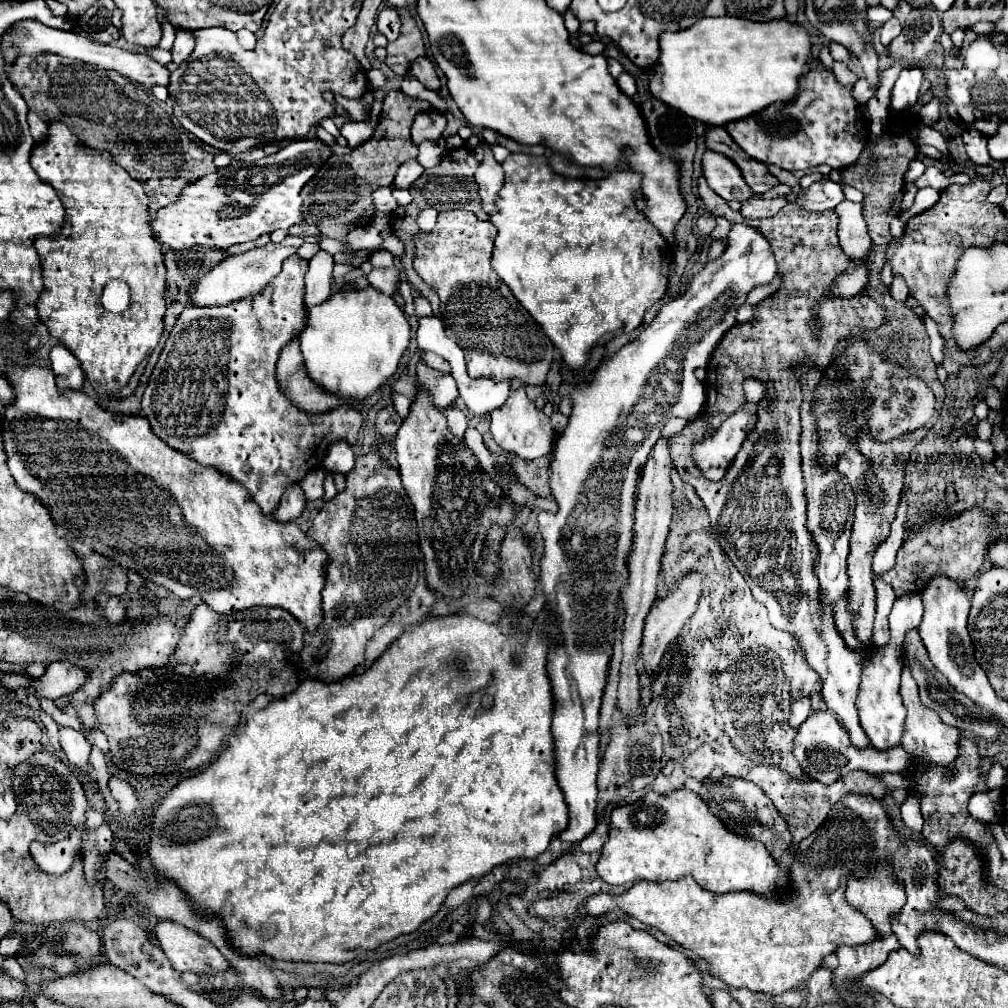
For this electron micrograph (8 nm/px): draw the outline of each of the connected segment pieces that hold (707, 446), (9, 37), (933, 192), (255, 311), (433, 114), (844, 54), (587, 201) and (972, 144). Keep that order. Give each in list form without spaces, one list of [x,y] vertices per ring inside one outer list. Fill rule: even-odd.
[[[753,377],[743,383],[743,391],[745,391],[745,405],[741,405],[741,409],[737,413],[733,413],[729,419],[725,419],[719,429],[709,433],[709,437],[703,437],[701,441],[695,441],[695,445],[693,445],[693,463],[697,465],[697,469],[701,469],[701,475],[707,481],[721,481],[725,477],[725,473],[729,469],[729,463],[733,463],[733,457],[739,453],[745,437],[753,431],[753,425],[757,423],[759,405],[763,401],[769,401],[765,383],[757,381]]]
[[[23,19],[23,21],[17,21],[7,33],[3,33],[1,37],[1,49],[3,49],[3,57],[9,65],[13,65],[17,61],[17,57],[23,53],[23,55],[29,55],[29,57],[35,57],[35,55],[43,55],[43,53],[55,53],[55,55],[61,55],[61,57],[71,57],[71,59],[77,59],[77,61],[83,61],[83,63],[91,63],[91,65],[99,65],[103,69],[113,69],[113,71],[119,71],[123,77],[151,89],[155,85],[163,85],[163,87],[169,87],[169,69],[159,65],[155,59],[151,59],[147,53],[133,53],[133,51],[127,51],[127,49],[119,49],[119,47],[113,47],[113,45],[101,45],[101,43],[95,43],[95,41],[89,41],[87,37],[75,33],[75,31],[59,31],[59,29],[51,29],[35,19]]]
[[[933,187],[919,189],[919,191],[917,191],[917,197],[915,197],[913,207],[911,207],[909,211],[905,211],[905,213],[901,213],[901,215],[899,215],[899,217],[901,217],[901,221],[903,221],[903,223],[907,223],[911,217],[915,217],[915,215],[923,213],[925,209],[933,207],[937,199],[939,199],[939,191],[937,191],[937,189],[933,189]]]
[[[293,255],[289,257],[289,263],[283,263],[283,271],[261,293],[253,297],[239,299],[235,303],[229,303],[227,307],[187,307],[179,315],[161,351],[141,403],[143,415],[151,423],[155,435],[159,435],[169,447],[187,453],[197,463],[215,467],[233,481],[245,485],[253,495],[253,501],[261,507],[265,515],[275,513],[279,499],[289,485],[297,483],[307,471],[322,465],[327,449],[333,443],[347,441],[349,445],[355,445],[359,439],[359,429],[363,425],[359,409],[341,407],[309,415],[293,405],[293,401],[285,397],[277,383],[275,369],[279,353],[289,341],[297,339],[301,335],[301,329],[305,327],[305,273],[307,261],[299,255]],[[167,387],[173,387],[175,393],[169,393]],[[169,415],[175,415],[179,423],[177,427],[165,427]]]
[[[429,109],[425,113],[419,113],[413,121],[413,127],[411,127],[411,135],[413,135],[413,143],[421,143],[425,139],[431,139],[431,141],[437,141],[443,131],[447,127],[447,119],[443,115],[443,111],[439,109]]]
[[[831,41],[829,43],[829,49],[831,49],[831,55],[833,55],[833,59],[837,59],[837,61],[843,61],[843,63],[849,63],[849,59],[851,59],[851,53],[843,47],[843,45],[837,45],[835,41]]]
[[[511,153],[503,161],[503,171],[505,185],[489,217],[499,231],[491,265],[561,351],[563,361],[571,369],[579,369],[587,363],[593,347],[603,346],[619,333],[635,331],[645,311],[667,291],[667,243],[633,205],[633,191],[639,191],[641,175],[615,171],[599,181],[569,179],[555,175],[545,159],[525,153]]]
[[[965,129],[963,143],[967,149],[967,157],[975,165],[991,165],[993,159],[987,153],[987,137],[983,137],[983,133],[979,133],[975,129]]]

